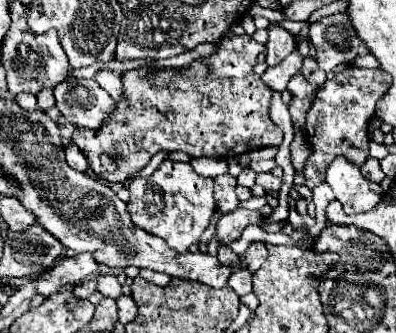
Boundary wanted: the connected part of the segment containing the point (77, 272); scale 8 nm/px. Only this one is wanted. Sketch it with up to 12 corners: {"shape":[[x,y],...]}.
{"shape":[[92,255],[64,257],[36,279],[38,295],[52,295],[98,271]]}

